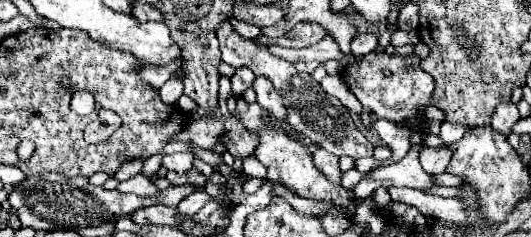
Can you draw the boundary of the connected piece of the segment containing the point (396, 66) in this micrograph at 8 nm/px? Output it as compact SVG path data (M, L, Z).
M368 53L364 57L358 57L356 65L348 65L342 71L342 79L350 87L350 91L358 97L362 103L362 123L366 127L372 127L376 119L388 119L388 121L404 121L412 129L424 129L424 117L418 111L418 105L428 105L432 99L434 81L426 71L420 69L418 57L402 57L402 55L388 55L388 53Z

